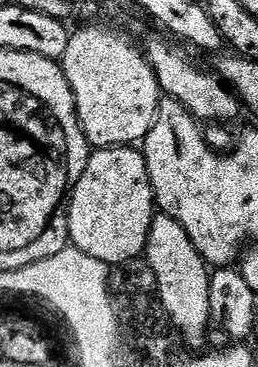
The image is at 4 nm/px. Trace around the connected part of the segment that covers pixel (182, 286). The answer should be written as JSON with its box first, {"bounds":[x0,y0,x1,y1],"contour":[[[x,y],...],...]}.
{"bounds":[144,213,212,338],"contour":[[[155,213],[148,232],[144,261],[150,265],[152,272],[156,272],[158,295],[171,327],[190,338],[200,337],[206,325],[209,327],[212,322],[208,304],[208,284],[212,270],[200,252],[196,252],[192,240],[188,240],[188,232],[184,232],[184,228],[180,228],[180,224],[166,214]]]}

